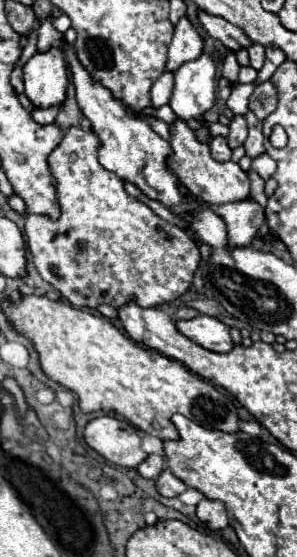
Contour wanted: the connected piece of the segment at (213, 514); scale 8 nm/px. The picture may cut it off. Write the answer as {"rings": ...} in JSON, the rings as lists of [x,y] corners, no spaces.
{"rings":[[[200,500],[198,506],[196,506],[196,516],[208,524],[208,528],[212,530],[220,530],[220,528],[226,528],[228,526],[228,514],[226,514],[226,508],[222,502],[218,500]]]}

